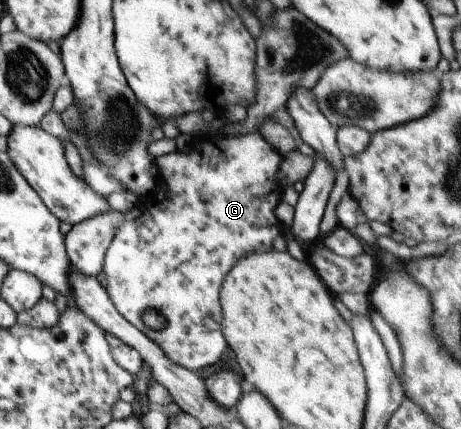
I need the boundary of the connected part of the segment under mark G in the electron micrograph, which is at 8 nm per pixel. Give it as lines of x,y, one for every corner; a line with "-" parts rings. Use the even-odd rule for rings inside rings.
259,132
230,136
230,138
226,137
225,139
214,138
212,136
199,138
195,140
193,149
190,150
190,152
173,151
158,157
156,164
158,164
160,183
151,194
139,196
139,201
136,205
124,214
124,222
118,226
116,236
114,236
110,248
106,251
103,271
104,274
106,274
106,282
108,283
105,288
108,296
110,296
110,300
112,300
114,306
116,306
116,310
118,310
128,322
138,327
140,332
143,332
148,338
158,344
174,364
180,364
180,366
192,370
194,374
200,375
200,372
202,372
204,368
218,364
220,358
222,358
222,354
228,350
228,344
226,344
226,338
224,338
224,333
222,332
222,306
220,306
220,288
222,284
224,284
226,274
230,272
230,268
232,268
240,258
248,256
252,250
270,252
270,250
273,249
274,238
280,234
280,226
278,226
279,220
274,212
278,203
282,201
281,195
283,194
282,185
276,182
276,174
278,174
280,162
282,162
282,155
280,155
270,143
266,142
-
148,310
156,310
157,314
164,318
164,328
154,330
144,323
142,316
147,313

